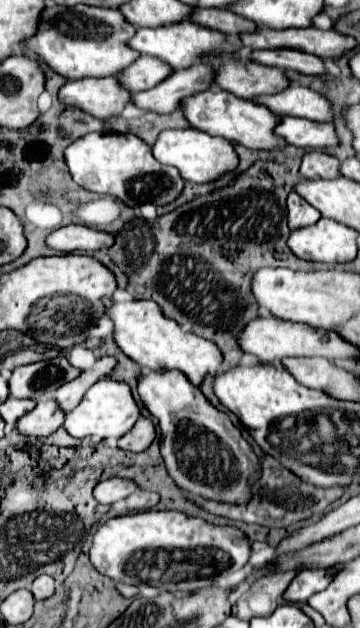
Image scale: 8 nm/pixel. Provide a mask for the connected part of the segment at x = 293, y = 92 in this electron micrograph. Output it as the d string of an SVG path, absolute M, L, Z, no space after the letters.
M290 85L278 95L260 97L256 103L266 105L270 111L278 115L294 115L310 121L332 121L334 111L332 103L314 89Z

